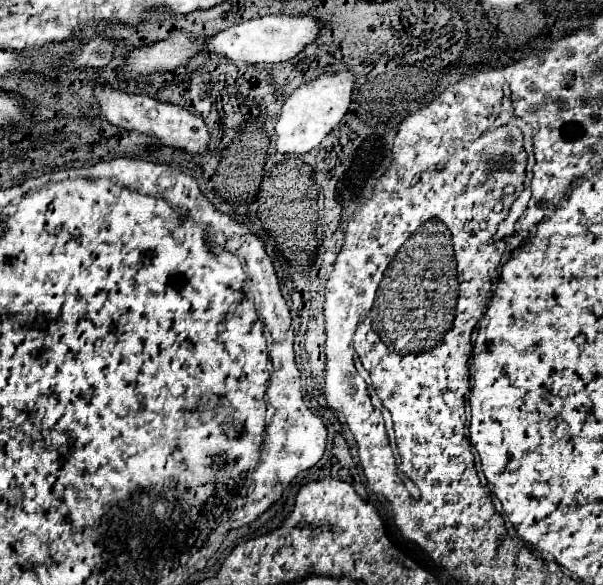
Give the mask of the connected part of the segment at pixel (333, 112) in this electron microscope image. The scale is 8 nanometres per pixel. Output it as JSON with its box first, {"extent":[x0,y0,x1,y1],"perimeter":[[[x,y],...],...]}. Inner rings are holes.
{"extent":[277,70,355,154],"perimeter":[[[349,70],[341,72],[325,72],[311,82],[301,84],[295,92],[285,100],[281,116],[277,120],[277,150],[281,154],[305,154],[317,148],[323,138],[343,120],[349,112],[351,94],[355,88],[355,74]]]}

